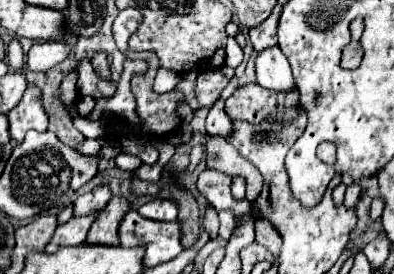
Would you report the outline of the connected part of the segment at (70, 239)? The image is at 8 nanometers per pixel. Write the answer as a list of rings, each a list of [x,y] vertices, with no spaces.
[[[88,214],[86,218],[72,218],[68,222],[64,222],[62,226],[56,228],[50,244],[44,248],[48,254],[54,254],[58,248],[62,246],[72,246],[72,244],[82,244],[86,240],[86,234],[94,222],[94,216],[96,214]]]

